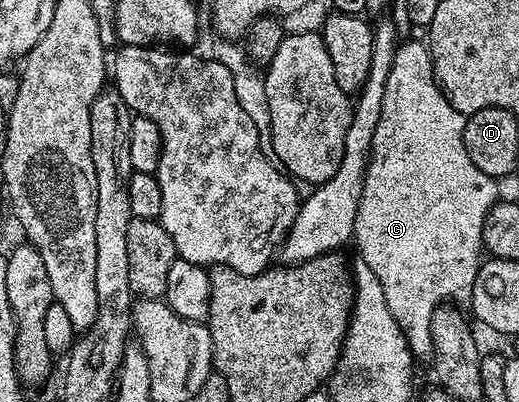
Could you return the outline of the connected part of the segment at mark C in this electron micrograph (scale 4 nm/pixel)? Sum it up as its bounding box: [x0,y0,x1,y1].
[353,46,501,358]

